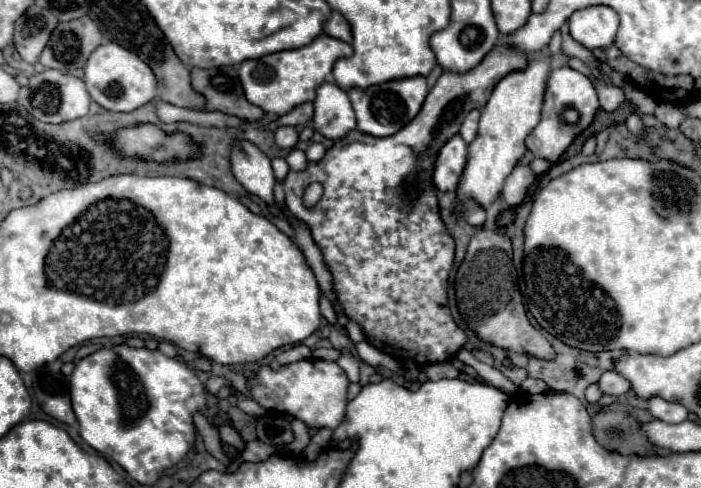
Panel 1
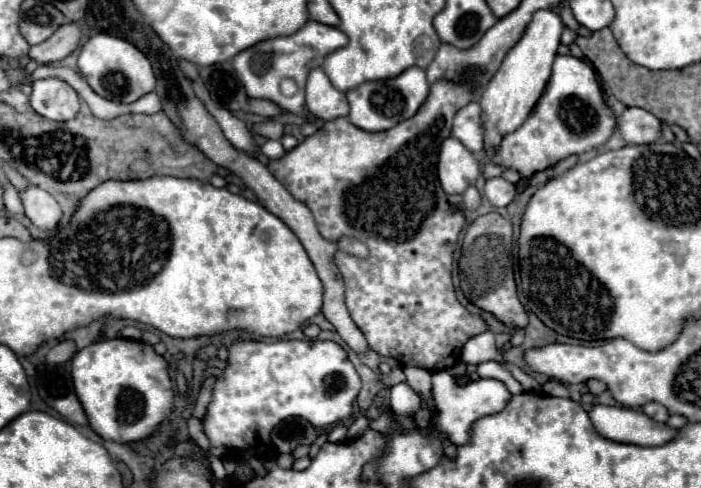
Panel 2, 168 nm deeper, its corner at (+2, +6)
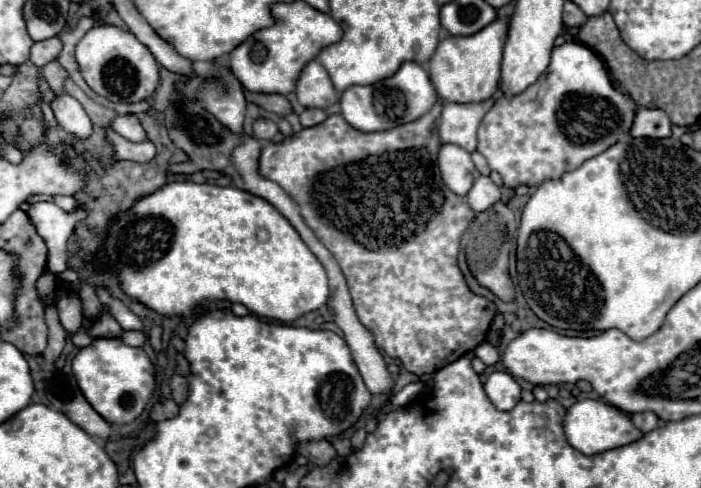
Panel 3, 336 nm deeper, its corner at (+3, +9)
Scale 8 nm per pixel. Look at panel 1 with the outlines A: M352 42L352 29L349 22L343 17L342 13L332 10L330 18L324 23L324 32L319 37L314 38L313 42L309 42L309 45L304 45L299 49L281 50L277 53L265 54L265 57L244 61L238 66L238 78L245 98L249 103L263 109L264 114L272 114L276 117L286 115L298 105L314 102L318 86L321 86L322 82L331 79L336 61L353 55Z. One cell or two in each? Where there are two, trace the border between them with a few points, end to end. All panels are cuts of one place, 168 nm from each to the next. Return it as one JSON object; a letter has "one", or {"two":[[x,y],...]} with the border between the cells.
{"A":{"two":[[324,32],[338,39],[351,44]]}}

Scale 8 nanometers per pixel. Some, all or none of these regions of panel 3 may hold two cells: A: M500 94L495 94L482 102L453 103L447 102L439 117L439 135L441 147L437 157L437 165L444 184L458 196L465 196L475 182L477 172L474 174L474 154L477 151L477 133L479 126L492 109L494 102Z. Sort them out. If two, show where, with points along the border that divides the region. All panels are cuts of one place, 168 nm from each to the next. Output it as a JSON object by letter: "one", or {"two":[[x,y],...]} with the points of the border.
{"A":{"two":[[441,143],[455,143],[473,154]]}}

